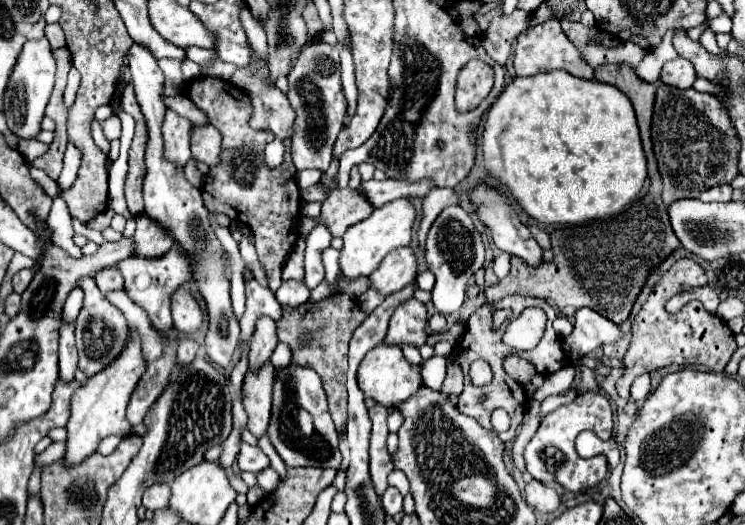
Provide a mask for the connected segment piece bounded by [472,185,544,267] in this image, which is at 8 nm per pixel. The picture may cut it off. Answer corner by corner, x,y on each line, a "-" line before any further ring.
478,185
474,191
472,191
472,205
476,207
476,215
478,219
492,231
492,239
496,243
496,247
500,247
502,251
506,251
508,255
516,255
520,257
526,265
530,267
538,267
544,263
542,259
542,249
540,245
536,243
536,239
532,237
530,229
520,223
518,215
514,213
514,209
504,201
504,197
500,197
494,189
486,187
486,185

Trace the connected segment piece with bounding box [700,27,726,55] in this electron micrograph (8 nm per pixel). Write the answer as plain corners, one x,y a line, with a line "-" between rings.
706,27
706,29
702,31
700,43
704,45
704,49
710,49
710,53
716,53
716,55
724,55
724,53
726,53
724,49
720,49
720,47
716,45
716,33
714,33
710,27

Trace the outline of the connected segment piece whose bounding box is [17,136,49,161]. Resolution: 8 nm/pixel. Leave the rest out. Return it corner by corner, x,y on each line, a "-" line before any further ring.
17,136
17,142
21,151
29,161
33,161
34,159
42,156
49,149
48,144
41,143
37,140
25,140

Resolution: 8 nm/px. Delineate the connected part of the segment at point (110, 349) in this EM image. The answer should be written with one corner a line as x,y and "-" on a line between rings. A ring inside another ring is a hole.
90,277
82,279
78,287
84,289
84,293
86,293
84,305
76,319
76,348
80,355
78,367
86,373
86,377
94,377
102,369
106,369
124,351
124,347
130,339
130,329
128,329
126,317
120,313
120,309
116,309
112,303
108,303
108,299
96,287
94,279
90,279
-
96,317
104,317
104,319
96,319

